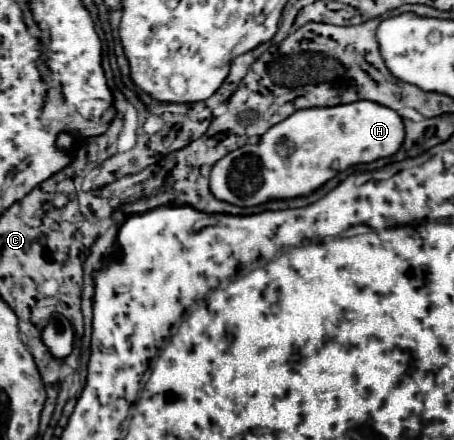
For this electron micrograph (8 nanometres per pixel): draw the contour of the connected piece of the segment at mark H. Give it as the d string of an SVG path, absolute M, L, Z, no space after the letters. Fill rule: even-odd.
M359 100L333 108L297 110L269 128L257 142L249 142L211 170L211 192L217 200L251 208L279 198L309 196L339 170L393 156L405 140L401 116L377 102Z

